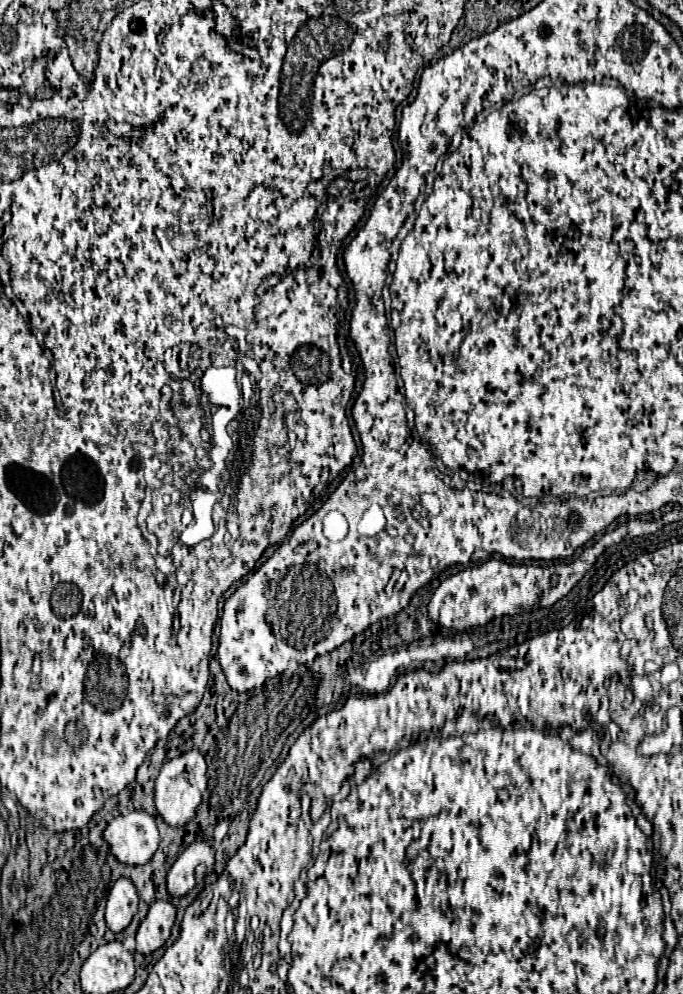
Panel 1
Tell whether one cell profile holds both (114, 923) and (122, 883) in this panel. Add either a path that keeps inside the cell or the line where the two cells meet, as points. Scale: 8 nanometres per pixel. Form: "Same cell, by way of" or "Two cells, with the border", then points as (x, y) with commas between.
Same cell, by way of (114, 903)

